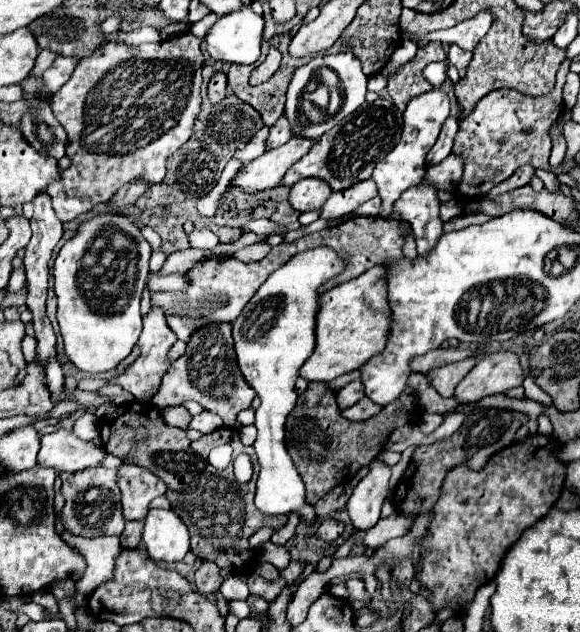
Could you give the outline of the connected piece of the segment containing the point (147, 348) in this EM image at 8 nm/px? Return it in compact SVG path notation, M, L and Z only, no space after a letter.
M152 306L150 312L144 316L144 330L138 338L138 344L140 346L140 356L122 372L122 376L114 377L110 381L105 381L102 379L94 378L88 379L84 378L78 381L77 388L83 391L96 391L102 386L108 386L108 384L118 384L122 386L124 390L128 390L136 400L150 400L152 394L158 390L160 386L160 380L164 376L164 372L168 370L168 362L166 360L166 354L168 354L168 348L176 342L176 336L174 332L170 330L170 326L166 326L166 314L162 314L162 308L158 306Z

